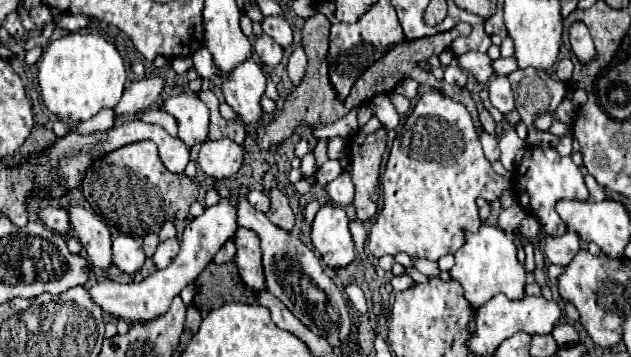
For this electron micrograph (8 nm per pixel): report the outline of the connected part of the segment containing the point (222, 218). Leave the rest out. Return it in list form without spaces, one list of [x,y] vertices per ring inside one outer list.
[[[241,184],[241,186],[237,186],[235,196],[221,198],[219,204],[205,208],[205,212],[201,216],[193,218],[183,230],[181,250],[179,250],[179,254],[177,254],[177,258],[173,260],[171,266],[153,272],[151,276],[147,276],[139,284],[135,284],[135,282],[119,284],[119,282],[111,282],[111,280],[97,282],[97,284],[89,286],[89,292],[91,292],[93,300],[105,312],[109,312],[113,316],[119,316],[123,320],[133,320],[133,322],[143,320],[145,322],[145,320],[153,320],[153,318],[163,316],[171,306],[171,300],[203,272],[203,268],[221,250],[221,246],[235,234],[235,230],[237,230],[237,204],[239,204],[239,198],[245,198],[247,194],[249,194],[249,188],[245,184]]]

